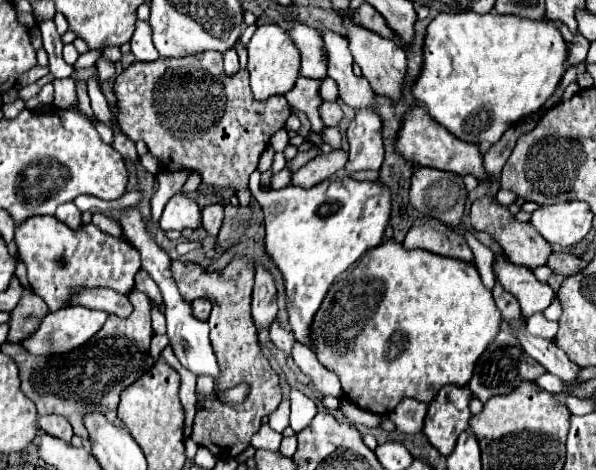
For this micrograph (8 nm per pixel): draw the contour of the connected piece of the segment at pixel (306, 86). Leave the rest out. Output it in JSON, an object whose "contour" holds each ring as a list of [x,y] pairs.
{"contour":[[[300,76],[294,88],[284,94],[292,108],[306,112],[312,124],[310,128],[312,132],[320,132],[324,128],[324,124],[320,122],[320,114],[318,114],[318,104],[322,104],[322,98],[318,96],[318,86],[320,86],[320,80],[310,80],[310,78]]]}

